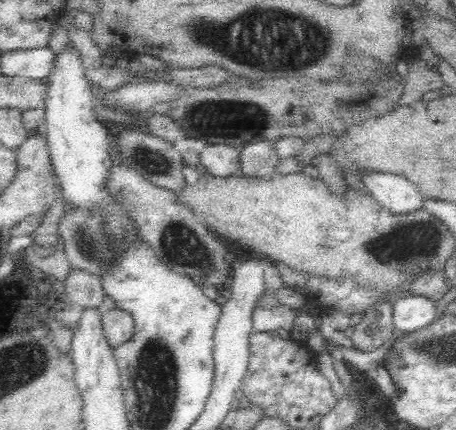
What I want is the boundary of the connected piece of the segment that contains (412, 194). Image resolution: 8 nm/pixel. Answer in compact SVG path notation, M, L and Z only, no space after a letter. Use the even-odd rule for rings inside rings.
M371 172L364 175L361 180L370 194L392 214L408 214L422 209L425 198L416 185L402 175Z

